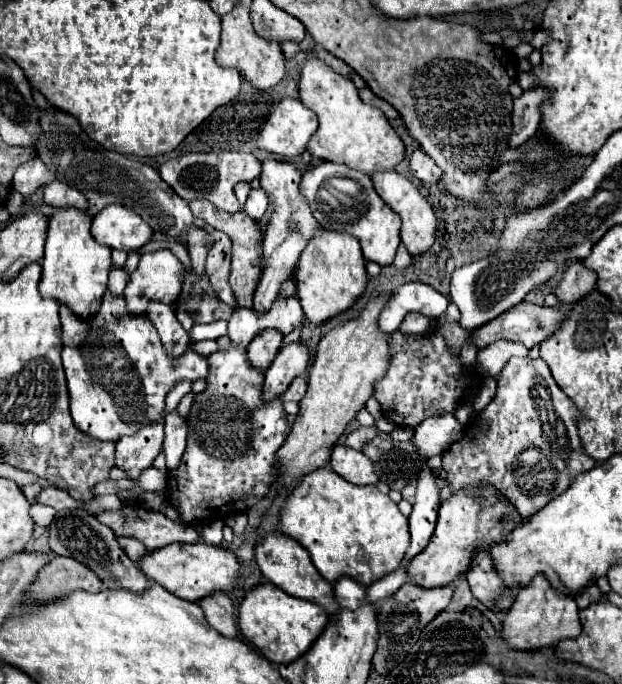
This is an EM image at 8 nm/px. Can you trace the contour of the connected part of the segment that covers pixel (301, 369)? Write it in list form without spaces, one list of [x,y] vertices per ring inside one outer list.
[[[303,341],[281,347],[265,371],[265,395],[283,395],[285,387],[309,369],[309,357],[309,347]]]

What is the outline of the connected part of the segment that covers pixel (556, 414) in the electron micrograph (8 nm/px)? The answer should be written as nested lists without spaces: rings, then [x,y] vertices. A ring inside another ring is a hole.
[[[513,359],[509,361],[497,377],[497,393],[493,401],[479,413],[477,425],[471,427],[469,439],[455,441],[443,453],[443,469],[447,471],[447,481],[453,487],[453,493],[463,487],[477,487],[481,483],[495,485],[525,517],[535,515],[551,499],[569,487],[569,483],[583,471],[595,467],[595,461],[585,453],[577,419],[581,411],[577,405],[559,389],[549,367],[543,359]]]

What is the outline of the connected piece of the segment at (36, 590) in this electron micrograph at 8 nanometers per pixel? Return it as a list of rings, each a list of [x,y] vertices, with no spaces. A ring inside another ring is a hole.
[[[55,557],[53,563],[47,563],[37,575],[37,583],[29,587],[29,597],[39,601],[49,601],[61,595],[67,595],[67,589],[85,589],[85,591],[99,591],[103,587],[101,579],[83,563],[71,557]]]

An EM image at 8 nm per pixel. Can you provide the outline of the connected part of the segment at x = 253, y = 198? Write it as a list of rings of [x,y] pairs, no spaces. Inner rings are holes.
[[[251,189],[249,197],[247,197],[247,203],[245,203],[245,213],[247,213],[251,219],[261,221],[263,213],[267,211],[267,205],[269,205],[269,201],[265,199],[263,191],[261,191],[261,189]]]

